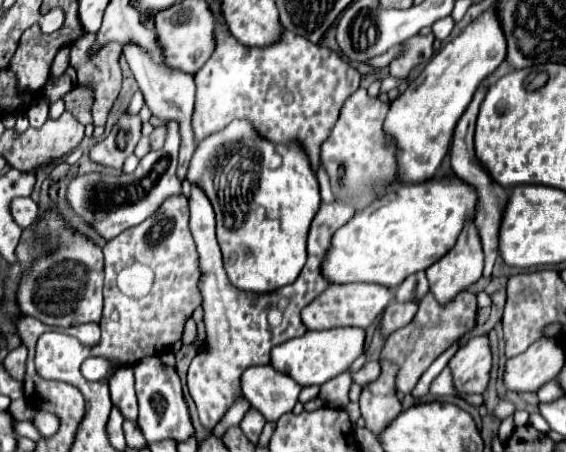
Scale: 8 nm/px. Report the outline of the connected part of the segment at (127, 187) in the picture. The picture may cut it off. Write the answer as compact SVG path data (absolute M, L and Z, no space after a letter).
M169 121L165 127L167 127L165 145L159 151L147 153L131 175L117 175L117 177L85 175L69 183L67 199L71 207L77 213L81 213L93 227L97 227L97 231L105 239L119 235L127 227L139 225L141 221L151 217L167 197L181 193L181 181L175 175L177 155L179 155L179 145L181 145L179 121Z

